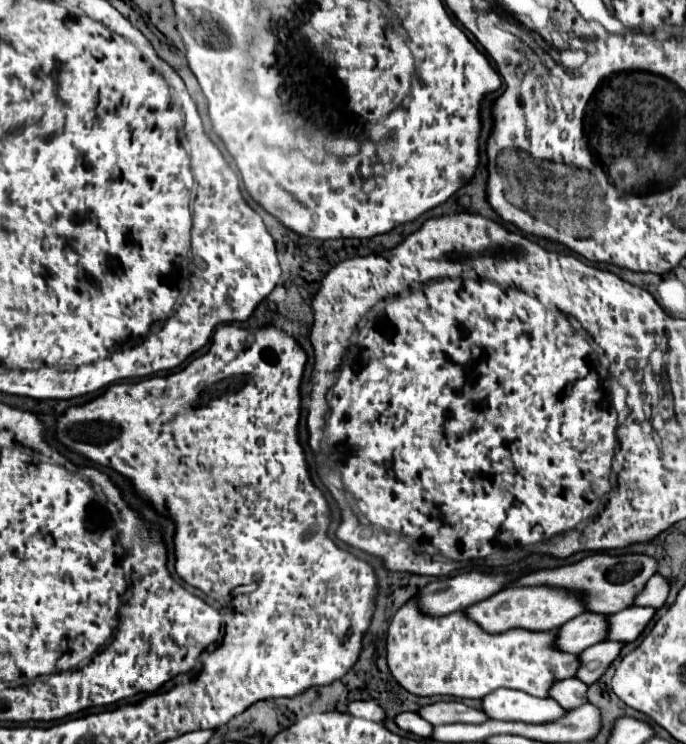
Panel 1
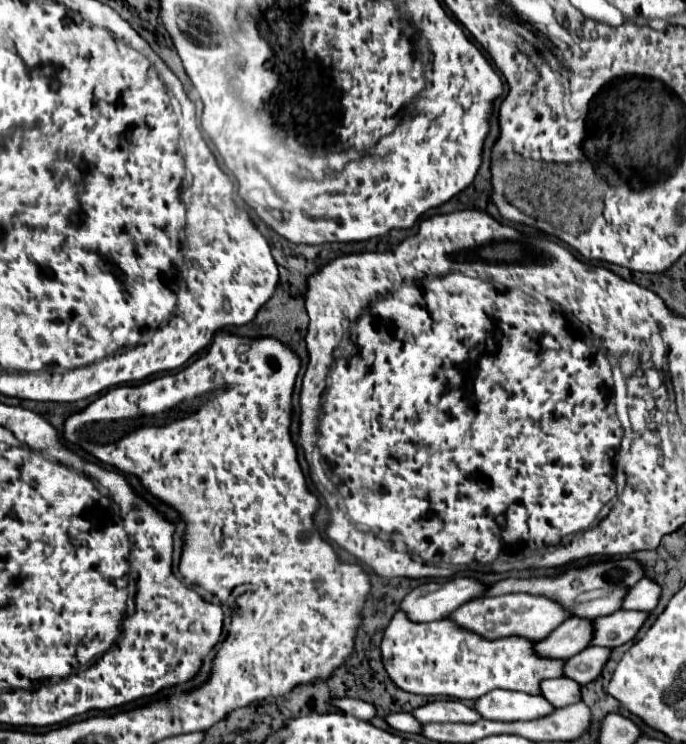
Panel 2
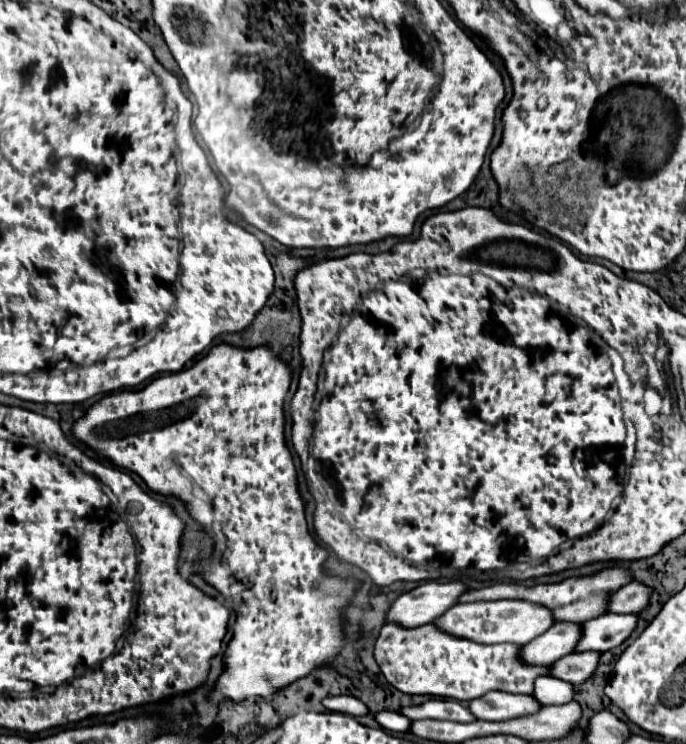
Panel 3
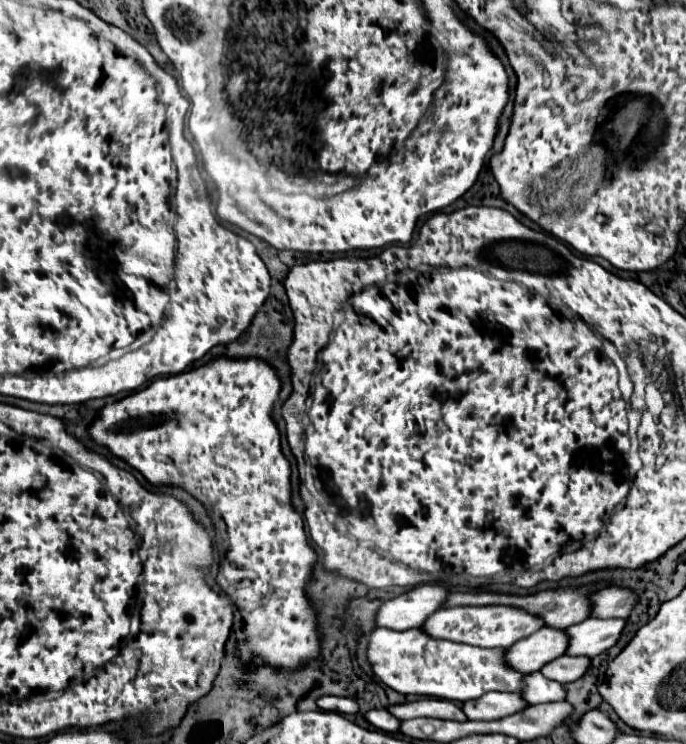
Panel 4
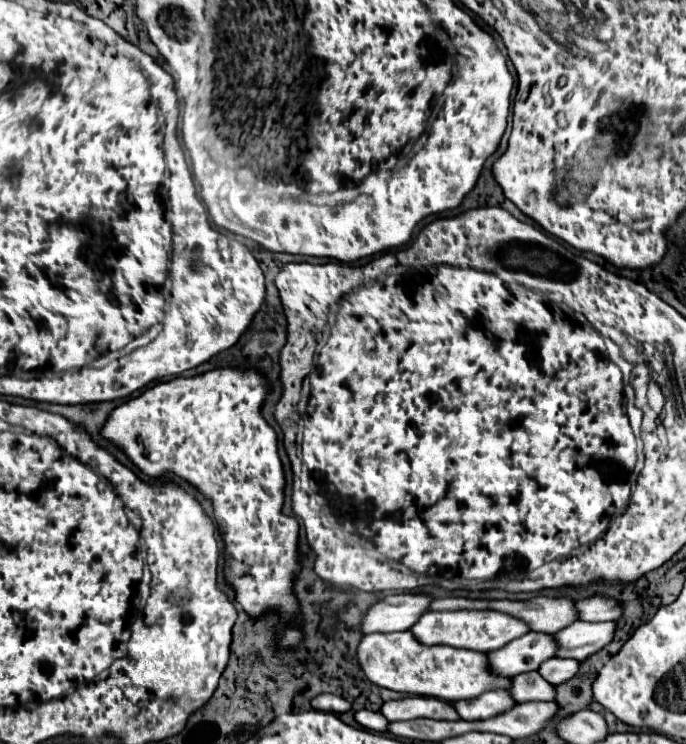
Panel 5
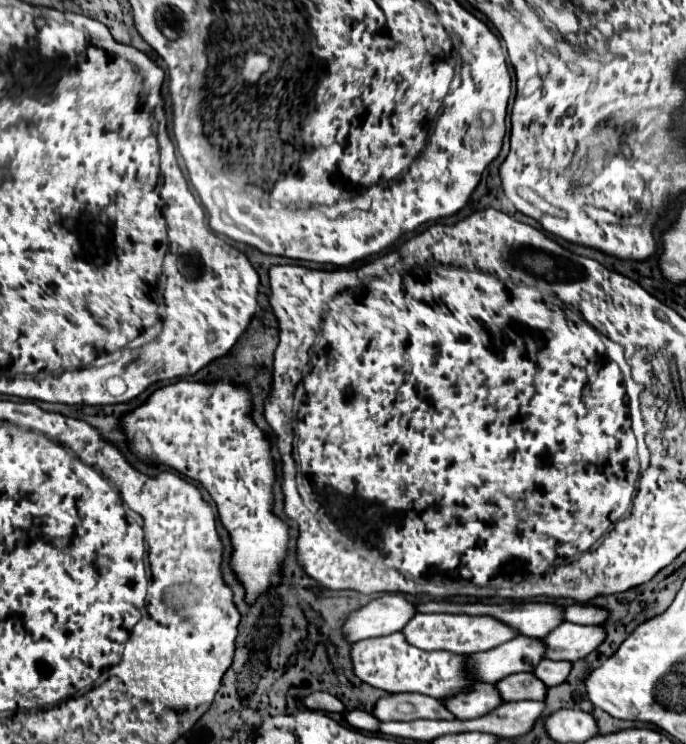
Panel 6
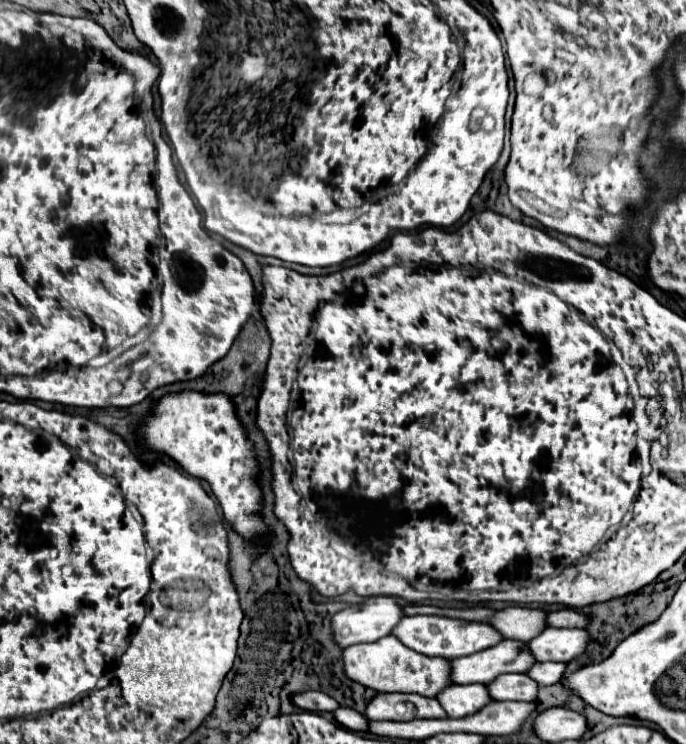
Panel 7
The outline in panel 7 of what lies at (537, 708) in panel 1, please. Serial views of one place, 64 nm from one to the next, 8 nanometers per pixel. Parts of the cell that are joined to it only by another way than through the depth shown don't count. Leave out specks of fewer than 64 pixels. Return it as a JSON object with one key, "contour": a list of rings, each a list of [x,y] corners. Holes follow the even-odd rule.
{"contour":[[[456,684],[440,692],[436,700],[442,704],[450,718],[464,718],[484,708],[484,704],[490,704],[492,696],[488,696],[488,688],[484,684]]]}

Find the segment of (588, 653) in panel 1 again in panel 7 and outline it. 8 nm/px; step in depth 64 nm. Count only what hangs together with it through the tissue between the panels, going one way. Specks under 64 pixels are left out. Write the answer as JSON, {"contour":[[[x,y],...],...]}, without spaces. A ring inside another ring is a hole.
{"contour":[[[536,662],[528,670],[528,676],[532,676],[532,680],[536,680],[540,686],[552,686],[562,680],[564,670],[566,670],[566,664],[562,662]]]}

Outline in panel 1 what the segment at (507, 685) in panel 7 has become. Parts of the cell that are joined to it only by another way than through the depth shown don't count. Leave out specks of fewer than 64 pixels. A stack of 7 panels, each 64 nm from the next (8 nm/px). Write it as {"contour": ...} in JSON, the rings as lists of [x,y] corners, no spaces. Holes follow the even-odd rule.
{"contour":[[[568,678],[556,682],[550,690],[550,698],[554,698],[562,708],[578,708],[580,704],[588,702],[588,686],[578,678]]]}

